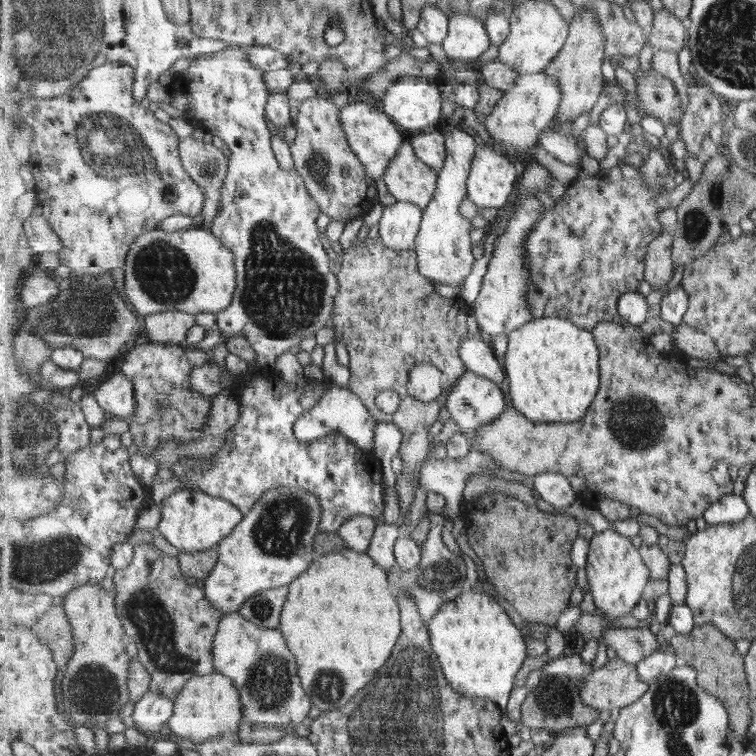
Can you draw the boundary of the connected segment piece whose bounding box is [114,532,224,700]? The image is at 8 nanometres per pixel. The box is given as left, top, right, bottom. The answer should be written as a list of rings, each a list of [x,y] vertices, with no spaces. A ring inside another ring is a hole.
[[[160,532],[152,534],[151,544],[140,546],[137,550],[129,568],[117,571],[114,577],[117,614],[124,624],[128,639],[133,640],[137,646],[138,660],[147,667],[147,672],[151,673],[150,690],[175,700],[193,677],[216,672],[213,664],[213,644],[224,613],[217,610],[211,600],[206,598],[204,587],[187,584],[187,576],[182,572],[177,557],[180,551]]]

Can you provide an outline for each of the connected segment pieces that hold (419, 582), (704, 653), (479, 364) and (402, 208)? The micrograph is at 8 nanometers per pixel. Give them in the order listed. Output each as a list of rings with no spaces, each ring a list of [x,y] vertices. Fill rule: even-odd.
[[[441,514],[434,516],[433,528],[425,543],[422,544],[422,562],[413,571],[402,571],[398,567],[391,570],[389,576],[393,584],[399,582],[399,590],[405,586],[407,591],[402,593],[413,597],[417,601],[419,611],[427,622],[447,602],[456,599],[461,593],[469,589],[467,582],[467,566],[465,566],[457,554],[449,550],[449,546],[443,542],[443,527],[445,527],[446,516]]]
[[[713,624],[697,625],[691,633],[676,634],[671,638],[671,646],[675,646],[675,652],[697,670],[697,680],[701,688],[709,694],[723,701],[729,714],[729,738],[731,742],[744,742],[745,734],[752,722],[752,697],[748,672],[745,670],[745,657],[739,653],[735,640],[731,640],[727,634],[721,632]],[[675,639],[675,644],[673,644]]]
[[[483,332],[468,334],[460,345],[460,358],[468,370],[495,381],[501,388],[507,389],[507,374],[504,366],[497,362],[495,350]]]
[[[396,201],[387,205],[378,223],[379,237],[393,250],[414,250],[423,215],[424,211],[410,202]]]

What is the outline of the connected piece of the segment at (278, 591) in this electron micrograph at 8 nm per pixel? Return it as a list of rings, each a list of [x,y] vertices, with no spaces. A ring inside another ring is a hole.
[[[279,587],[253,595],[239,612],[261,627],[279,629],[289,590],[289,587]]]

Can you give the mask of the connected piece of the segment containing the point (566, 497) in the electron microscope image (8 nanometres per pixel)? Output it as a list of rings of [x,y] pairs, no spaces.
[[[554,472],[534,476],[533,491],[540,503],[551,509],[565,508],[579,497],[569,478]]]

